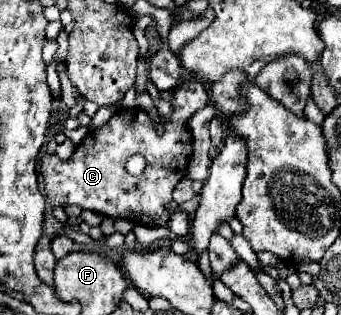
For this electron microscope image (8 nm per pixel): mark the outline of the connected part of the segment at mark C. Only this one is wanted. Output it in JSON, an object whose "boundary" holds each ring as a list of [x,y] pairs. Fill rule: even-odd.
{"boundary":[[[186,80],[174,90],[174,110],[170,120],[164,120],[166,132],[160,136],[156,134],[148,112],[140,108],[116,112],[108,124],[88,132],[88,136],[76,146],[70,160],[62,162],[58,156],[50,154],[42,158],[46,196],[54,206],[78,204],[80,208],[98,212],[102,216],[124,218],[146,226],[166,226],[170,216],[166,204],[172,200],[174,186],[186,176],[192,154],[192,134],[186,122],[196,110],[204,108],[208,100],[210,98],[200,80]],[[134,154],[142,154],[146,158],[146,168],[140,176],[132,176],[124,166]]]}

